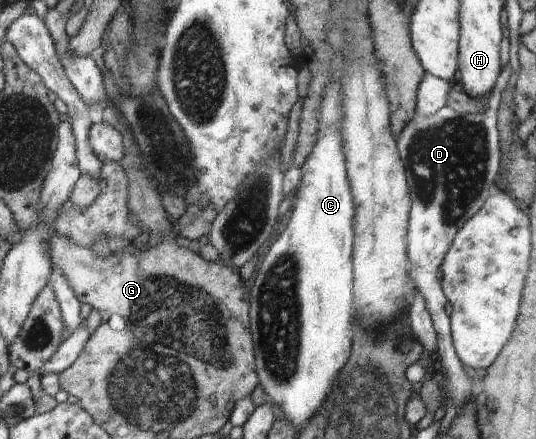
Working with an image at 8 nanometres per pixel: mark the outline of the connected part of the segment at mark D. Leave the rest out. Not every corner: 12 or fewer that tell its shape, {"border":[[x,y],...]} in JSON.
{"border":[[415,110],[395,138],[412,199],[409,276],[458,415],[472,379],[438,270],[501,168],[497,112]]}

